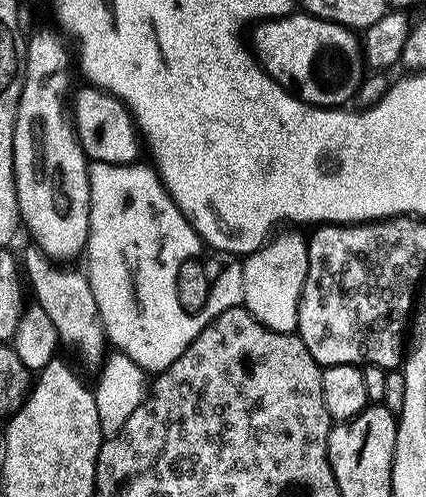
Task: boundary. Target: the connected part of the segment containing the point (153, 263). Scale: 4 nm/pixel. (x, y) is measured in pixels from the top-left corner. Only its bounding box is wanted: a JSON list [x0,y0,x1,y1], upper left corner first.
[85,163,205,377]

